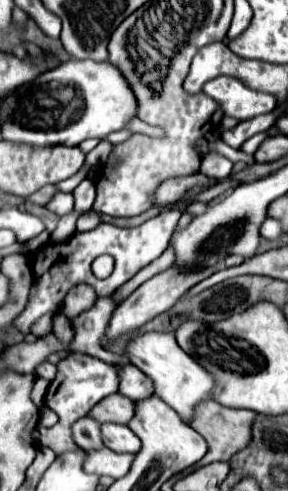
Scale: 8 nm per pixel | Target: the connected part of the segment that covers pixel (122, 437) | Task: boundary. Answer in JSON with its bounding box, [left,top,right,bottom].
[104,423,142,453]

